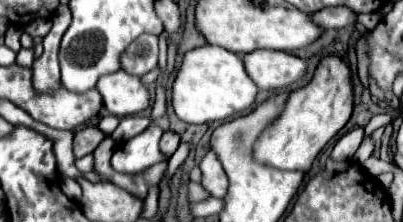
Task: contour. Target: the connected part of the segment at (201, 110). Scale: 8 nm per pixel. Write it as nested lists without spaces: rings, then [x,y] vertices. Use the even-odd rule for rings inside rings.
[[[199,46],[185,52],[171,90],[171,104],[175,114],[189,124],[207,124],[229,120],[247,112],[255,104],[257,86],[247,76],[241,56],[221,46]]]

